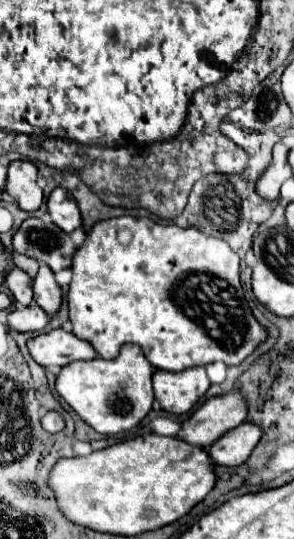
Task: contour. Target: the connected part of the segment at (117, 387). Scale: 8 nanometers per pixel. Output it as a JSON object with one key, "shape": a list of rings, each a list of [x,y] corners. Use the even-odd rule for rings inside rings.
{"shape":[[[125,343],[115,359],[95,357],[91,361],[73,361],[61,369],[55,381],[57,393],[71,405],[71,409],[97,433],[115,435],[135,427],[147,417],[153,405],[153,367],[147,363],[141,347]]]}

